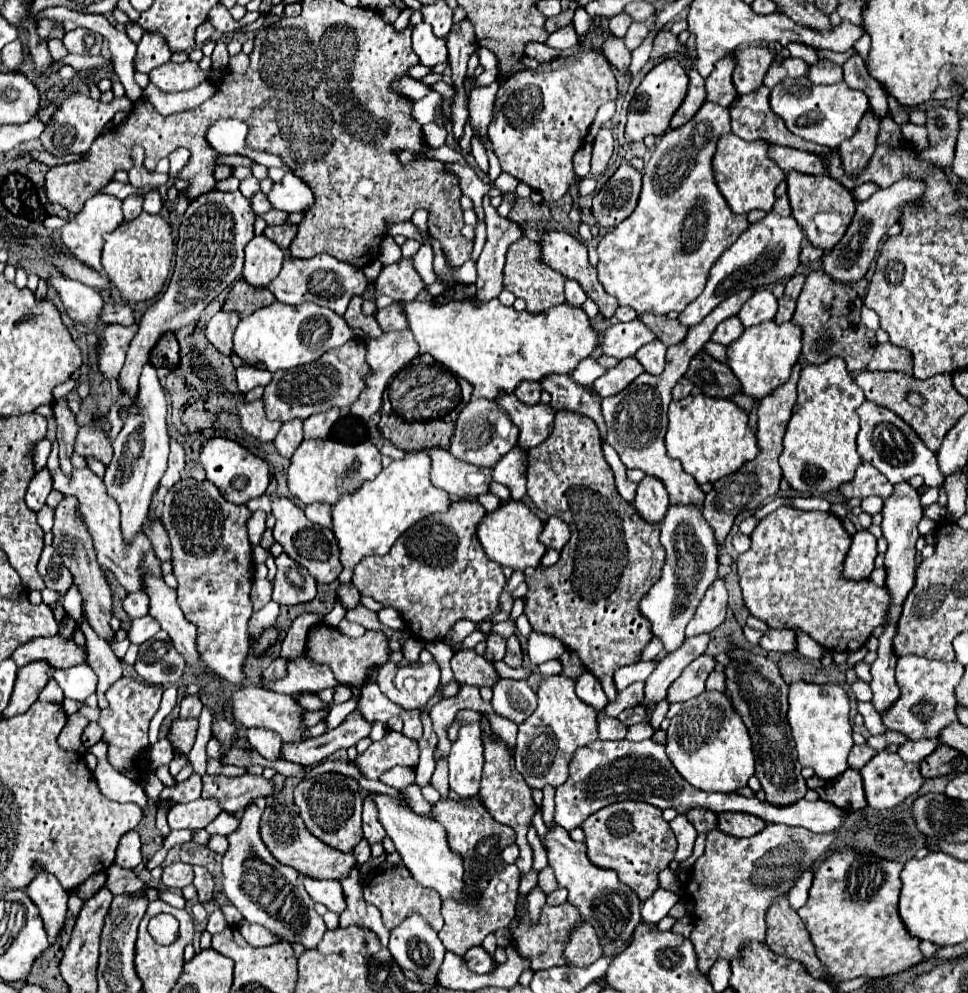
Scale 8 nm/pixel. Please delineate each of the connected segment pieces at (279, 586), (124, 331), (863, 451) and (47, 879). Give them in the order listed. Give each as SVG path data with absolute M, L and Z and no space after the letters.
M280 554L276 558L276 566L278 574L274 580L274 594L272 594L274 602L284 606L296 606L314 600L316 582L304 566L298 566L298 562L286 558L286 554Z
M110 324L102 338L96 342L98 350L98 370L106 380L118 380L118 374L124 366L126 350L130 346L130 340L138 332L138 326L118 326Z
M868 400L858 408L858 414L860 414L858 452L864 458L864 462L870 462L892 484L910 480L916 474L920 474L924 478L926 486L940 488L944 484L944 476L938 470L936 456L926 448L926 444L918 438L918 434L910 426L906 426L906 422L900 416L896 416L892 410L882 408Z
M40 872L26 888L26 894L38 906L42 922L46 926L46 934L50 942L54 942L66 922L68 894L60 886L60 882L48 872Z

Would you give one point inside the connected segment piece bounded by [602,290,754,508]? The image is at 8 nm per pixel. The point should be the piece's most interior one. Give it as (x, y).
(637, 417)

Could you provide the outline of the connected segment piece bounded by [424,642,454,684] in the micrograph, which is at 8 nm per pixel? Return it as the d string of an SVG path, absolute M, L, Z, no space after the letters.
M428 642L424 646L436 660L436 664L440 666L440 672L442 672L442 684L450 682L454 678L453 672L450 668L450 660L454 654L452 648L444 644L444 642Z

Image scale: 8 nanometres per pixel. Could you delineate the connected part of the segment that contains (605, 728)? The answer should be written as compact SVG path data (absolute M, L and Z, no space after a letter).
M604 710L598 712L598 726L600 726L600 738L602 740L622 740L626 736L626 726L612 716L606 716Z

